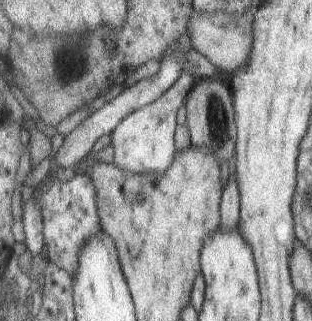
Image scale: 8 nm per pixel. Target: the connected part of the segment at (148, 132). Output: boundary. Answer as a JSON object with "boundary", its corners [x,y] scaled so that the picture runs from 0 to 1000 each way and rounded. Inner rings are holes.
{"boundary":[[[603,224],[516,308],[407,364],[359,421],[372,477],[365,508],[378,520],[436,542],[535,536],[558,517],[580,470],[571,458],[574,358],[580,358],[580,340],[593,321],[599,330],[609,293],[628,268],[631,240]]]}

